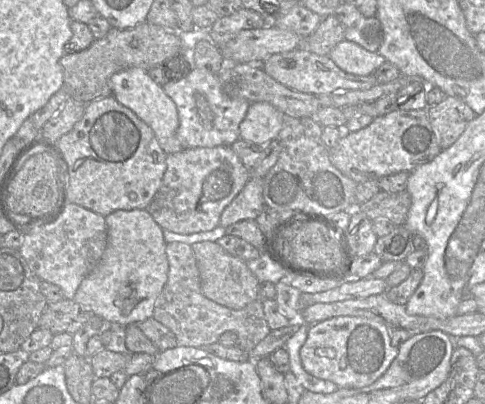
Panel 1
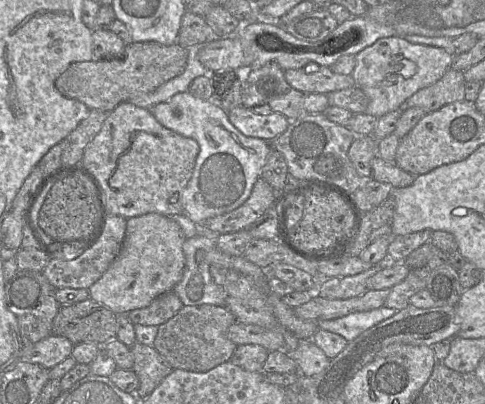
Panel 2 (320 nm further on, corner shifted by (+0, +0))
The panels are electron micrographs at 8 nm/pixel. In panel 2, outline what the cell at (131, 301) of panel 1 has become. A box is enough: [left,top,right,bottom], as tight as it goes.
[88,213,185,314]

